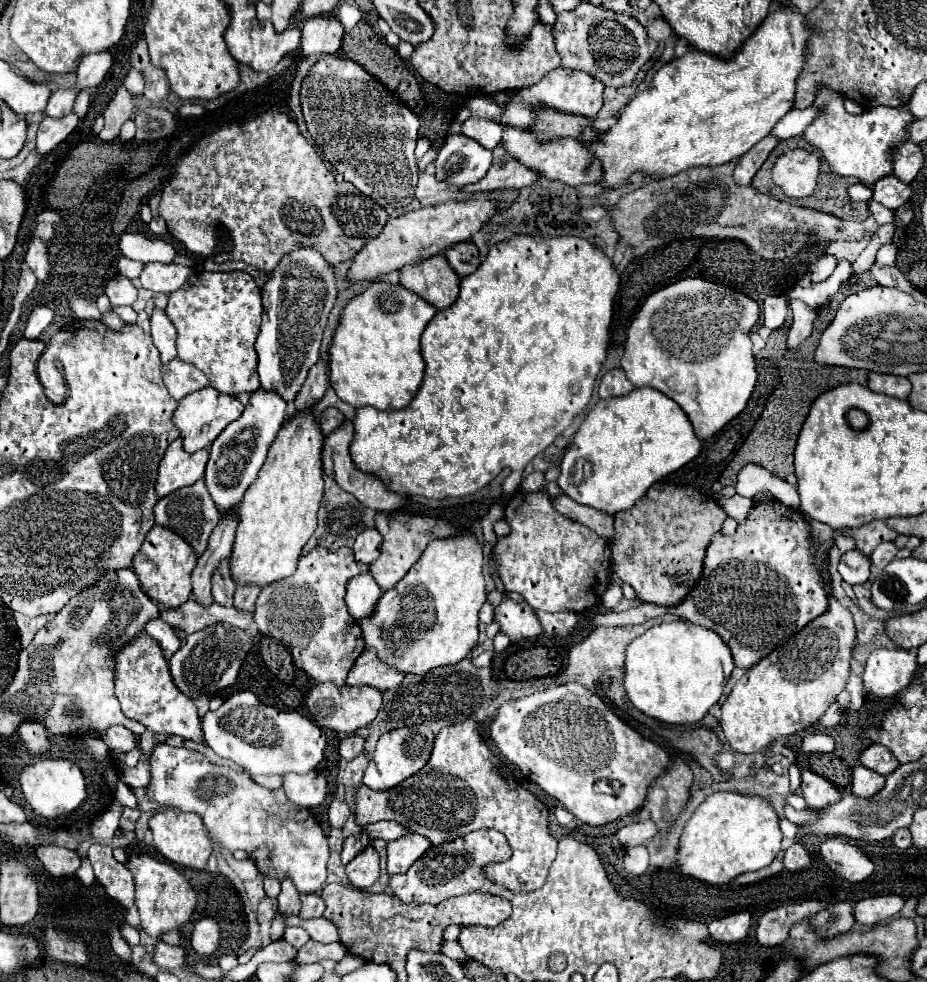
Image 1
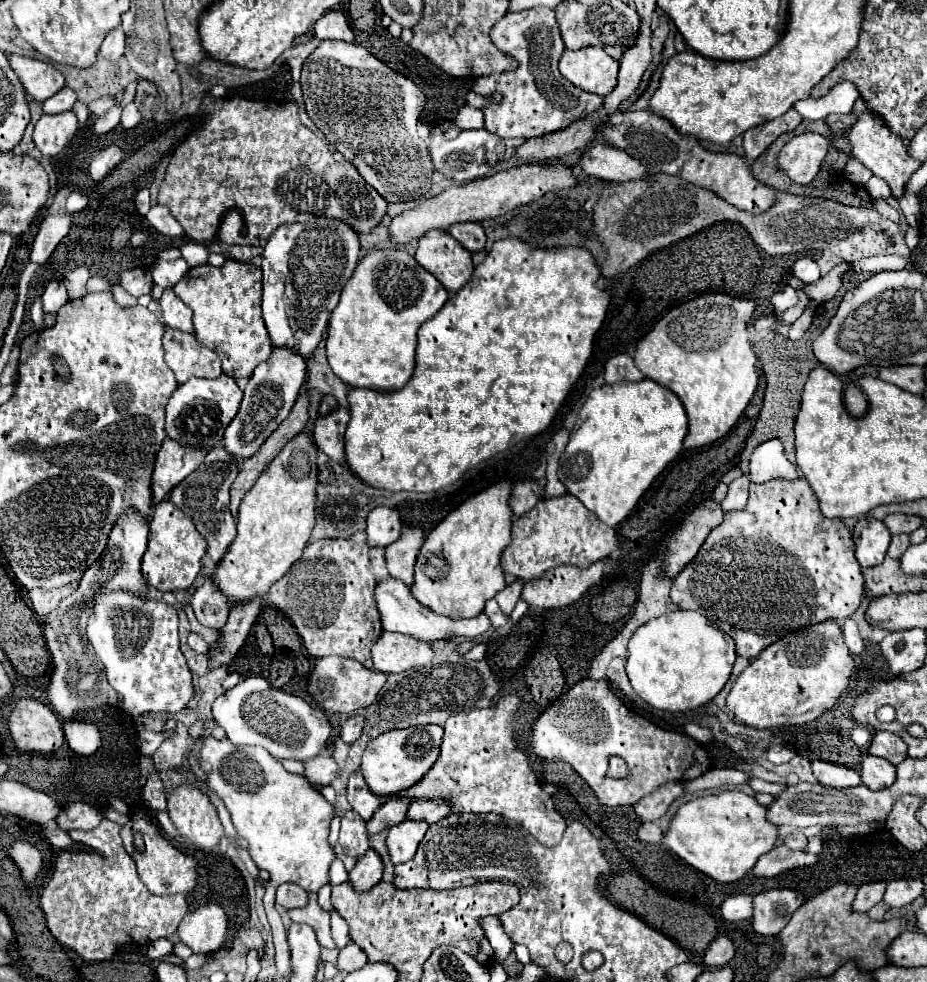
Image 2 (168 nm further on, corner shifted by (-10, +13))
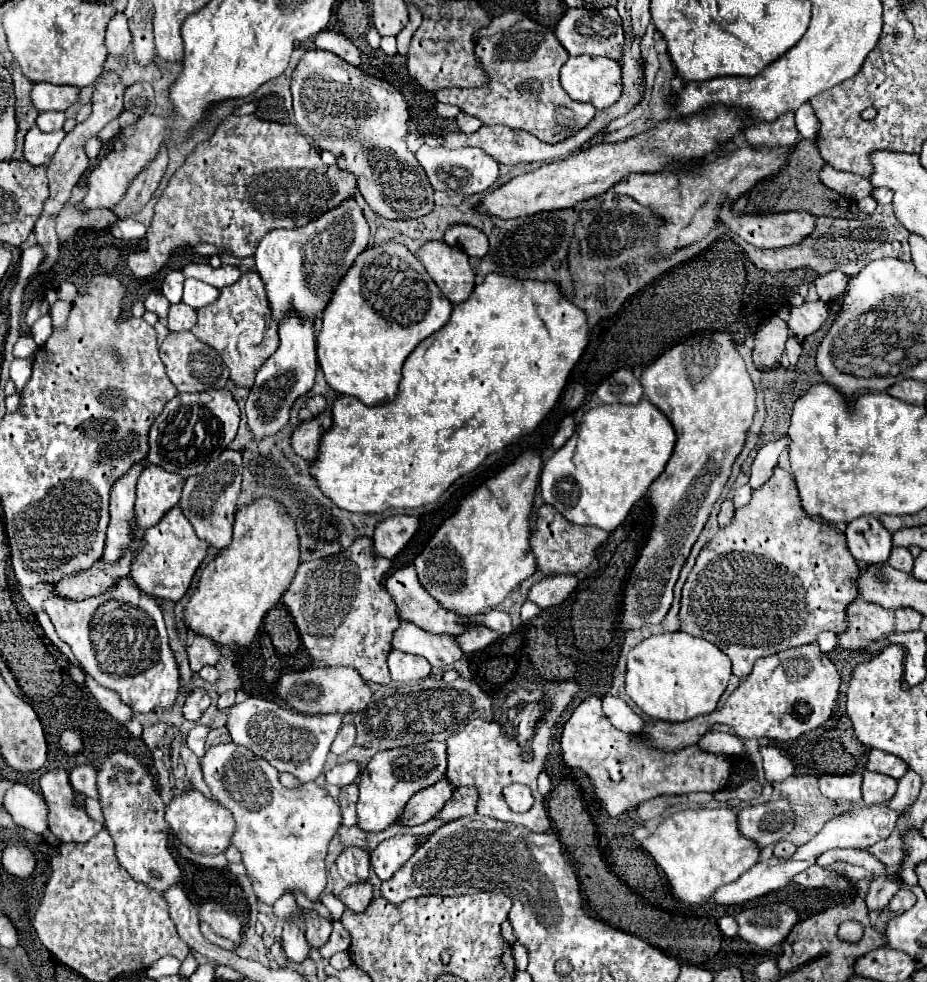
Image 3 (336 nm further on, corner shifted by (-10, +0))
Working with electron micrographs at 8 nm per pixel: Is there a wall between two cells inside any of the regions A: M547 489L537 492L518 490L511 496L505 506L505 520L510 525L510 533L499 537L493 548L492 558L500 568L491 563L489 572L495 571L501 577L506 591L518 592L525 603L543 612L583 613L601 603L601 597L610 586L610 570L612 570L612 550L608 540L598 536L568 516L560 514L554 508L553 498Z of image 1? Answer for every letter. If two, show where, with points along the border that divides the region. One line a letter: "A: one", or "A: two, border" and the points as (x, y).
A: one

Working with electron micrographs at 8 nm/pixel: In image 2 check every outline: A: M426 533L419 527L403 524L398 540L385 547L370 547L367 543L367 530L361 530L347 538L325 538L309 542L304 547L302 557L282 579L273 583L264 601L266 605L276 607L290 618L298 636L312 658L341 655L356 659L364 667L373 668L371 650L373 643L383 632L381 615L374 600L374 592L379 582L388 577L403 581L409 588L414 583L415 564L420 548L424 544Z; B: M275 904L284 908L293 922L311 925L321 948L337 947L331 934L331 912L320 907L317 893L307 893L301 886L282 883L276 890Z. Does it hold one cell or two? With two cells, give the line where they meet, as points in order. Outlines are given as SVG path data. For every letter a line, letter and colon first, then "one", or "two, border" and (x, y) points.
A: two, border (385, 548), (384, 558), (390, 575)
B: two, border (309, 893), (308, 902), (305, 905), (286, 910)

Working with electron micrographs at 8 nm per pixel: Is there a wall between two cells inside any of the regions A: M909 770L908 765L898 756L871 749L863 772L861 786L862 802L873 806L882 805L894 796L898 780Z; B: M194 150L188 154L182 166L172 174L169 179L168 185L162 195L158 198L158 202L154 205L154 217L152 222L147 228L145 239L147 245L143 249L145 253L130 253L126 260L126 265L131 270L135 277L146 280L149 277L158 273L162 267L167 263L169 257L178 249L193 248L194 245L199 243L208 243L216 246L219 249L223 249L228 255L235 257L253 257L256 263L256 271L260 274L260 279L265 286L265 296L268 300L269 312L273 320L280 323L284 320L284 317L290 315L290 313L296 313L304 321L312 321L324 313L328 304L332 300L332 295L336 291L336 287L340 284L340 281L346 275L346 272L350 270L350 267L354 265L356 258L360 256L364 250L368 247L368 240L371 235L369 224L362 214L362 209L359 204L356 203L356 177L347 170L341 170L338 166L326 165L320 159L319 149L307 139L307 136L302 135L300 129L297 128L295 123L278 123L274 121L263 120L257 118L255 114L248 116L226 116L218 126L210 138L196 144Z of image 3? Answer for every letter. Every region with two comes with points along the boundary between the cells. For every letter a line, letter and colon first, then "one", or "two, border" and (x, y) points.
A: two, border (866, 769), (890, 775), (897, 781)
B: two, border (354, 199), (344, 200), (338, 206), (299, 227), (272, 229), (257, 244), (253, 257)

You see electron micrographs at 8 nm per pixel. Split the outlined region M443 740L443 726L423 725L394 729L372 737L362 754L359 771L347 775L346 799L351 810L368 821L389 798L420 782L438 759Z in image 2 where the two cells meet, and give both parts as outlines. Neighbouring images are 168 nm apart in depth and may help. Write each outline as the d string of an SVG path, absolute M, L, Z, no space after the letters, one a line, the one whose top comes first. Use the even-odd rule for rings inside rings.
M434 724L394 729L372 737L359 768L368 789L378 797L389 798L416 785L438 759L442 740L443 726Z
M355 771L346 777L346 799L351 810L360 815L361 819L368 821L373 817L376 809L384 803L385 798L371 793L366 785L366 780L360 771Z

